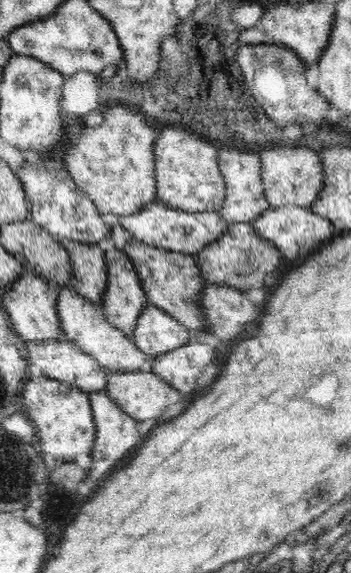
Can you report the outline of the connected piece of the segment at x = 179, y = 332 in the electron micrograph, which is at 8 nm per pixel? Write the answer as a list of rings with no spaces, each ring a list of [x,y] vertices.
[[[146,304],[130,338],[148,357],[176,350],[190,342],[188,329],[157,306]]]

